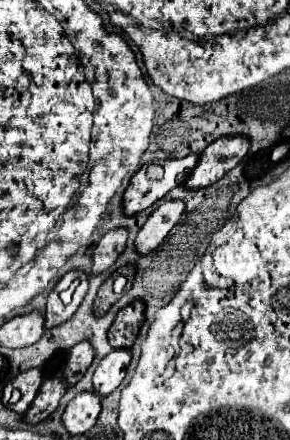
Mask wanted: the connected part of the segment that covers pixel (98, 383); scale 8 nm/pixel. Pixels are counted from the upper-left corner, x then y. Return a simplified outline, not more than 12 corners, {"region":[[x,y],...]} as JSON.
{"region":[[112,350],[92,376],[92,390],[110,396],[124,380],[130,354]]}

